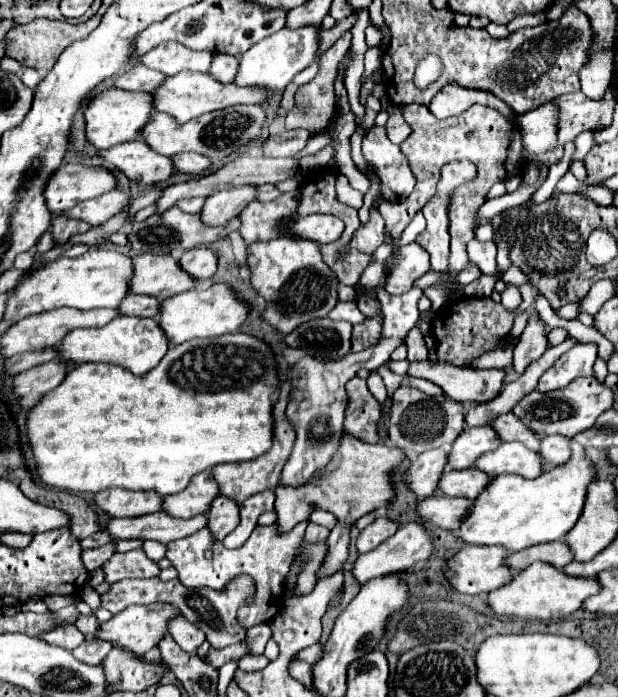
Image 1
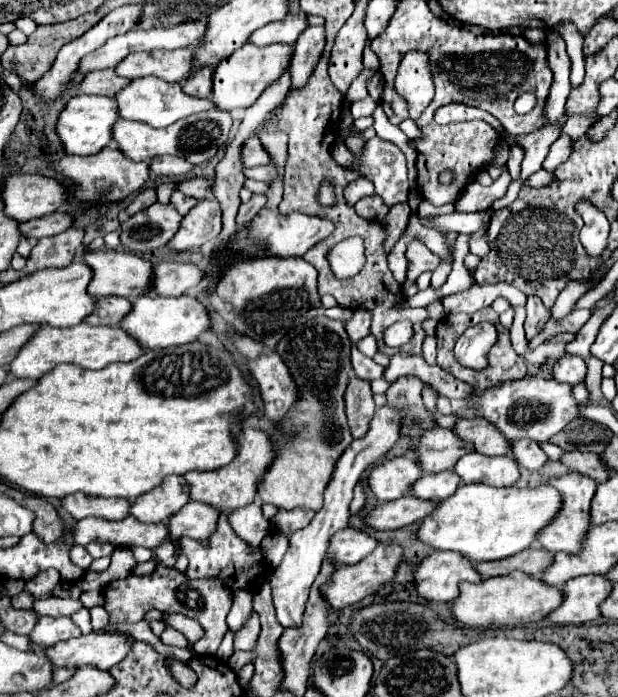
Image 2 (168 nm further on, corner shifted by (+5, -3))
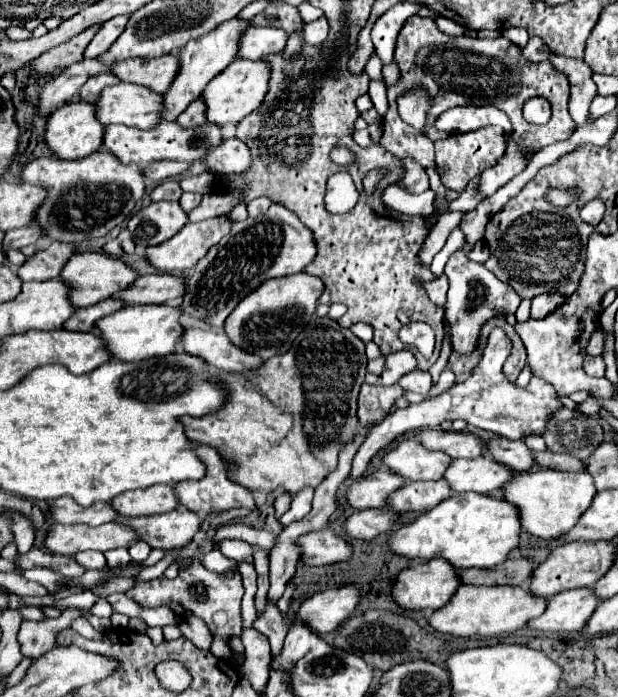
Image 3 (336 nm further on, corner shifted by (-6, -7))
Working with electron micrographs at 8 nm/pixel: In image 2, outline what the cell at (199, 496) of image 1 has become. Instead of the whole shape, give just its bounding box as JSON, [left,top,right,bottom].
[130,476,188,522]

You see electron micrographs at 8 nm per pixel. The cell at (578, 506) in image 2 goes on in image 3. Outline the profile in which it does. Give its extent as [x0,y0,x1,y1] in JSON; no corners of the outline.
[503,472,597,542]

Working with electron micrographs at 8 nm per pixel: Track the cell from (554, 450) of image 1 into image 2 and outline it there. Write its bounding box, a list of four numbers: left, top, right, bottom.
[510,440,546,470]

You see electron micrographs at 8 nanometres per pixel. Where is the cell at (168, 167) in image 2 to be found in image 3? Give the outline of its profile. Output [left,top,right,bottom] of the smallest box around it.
[143,162,189,182]

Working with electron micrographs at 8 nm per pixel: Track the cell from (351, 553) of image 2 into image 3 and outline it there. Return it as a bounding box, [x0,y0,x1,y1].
[297,528,351,566]

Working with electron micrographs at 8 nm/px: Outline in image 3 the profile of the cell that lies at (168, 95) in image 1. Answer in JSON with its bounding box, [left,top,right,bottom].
[97,82,163,130]

